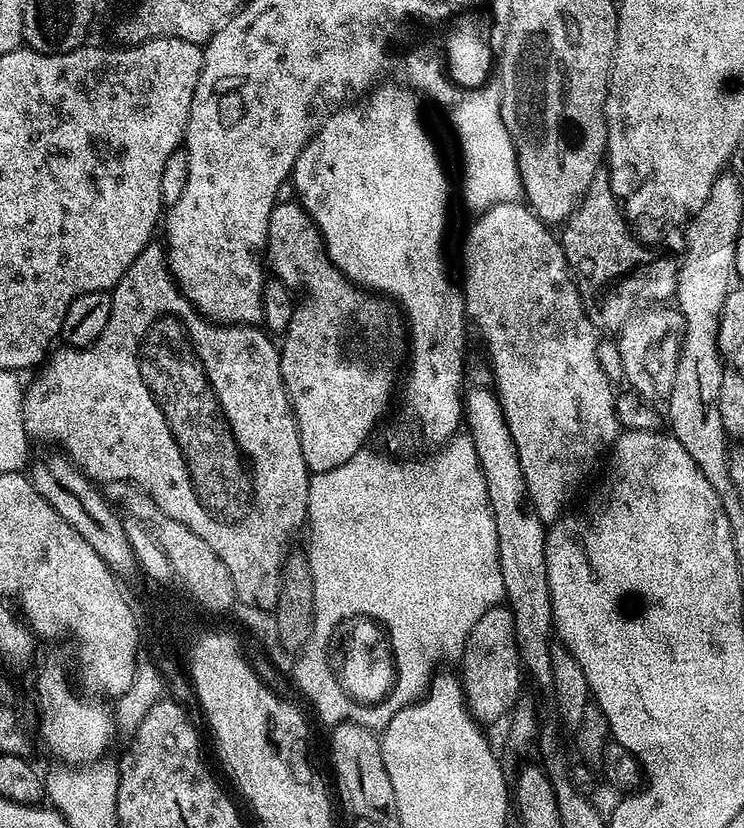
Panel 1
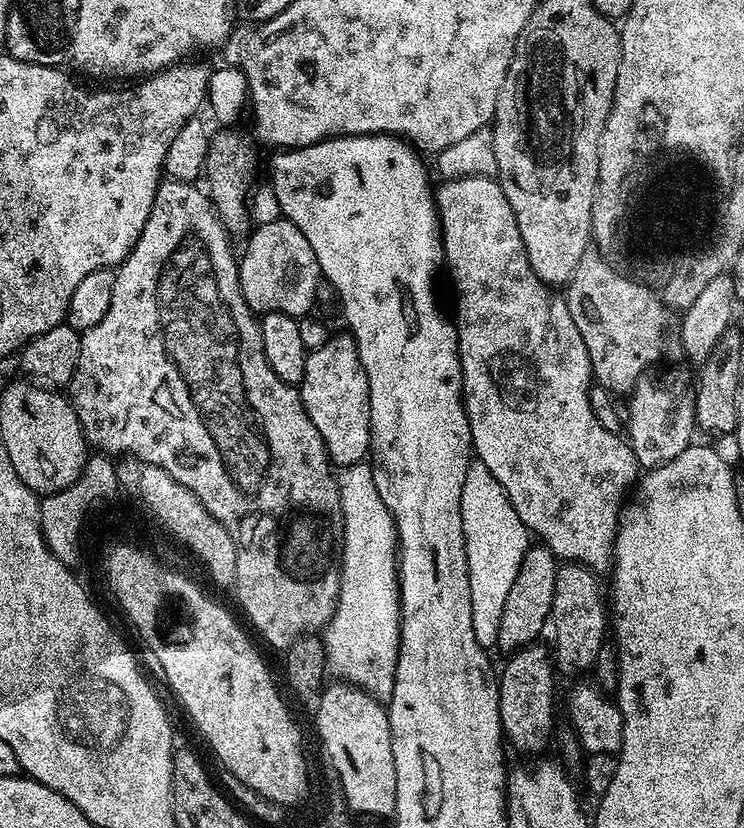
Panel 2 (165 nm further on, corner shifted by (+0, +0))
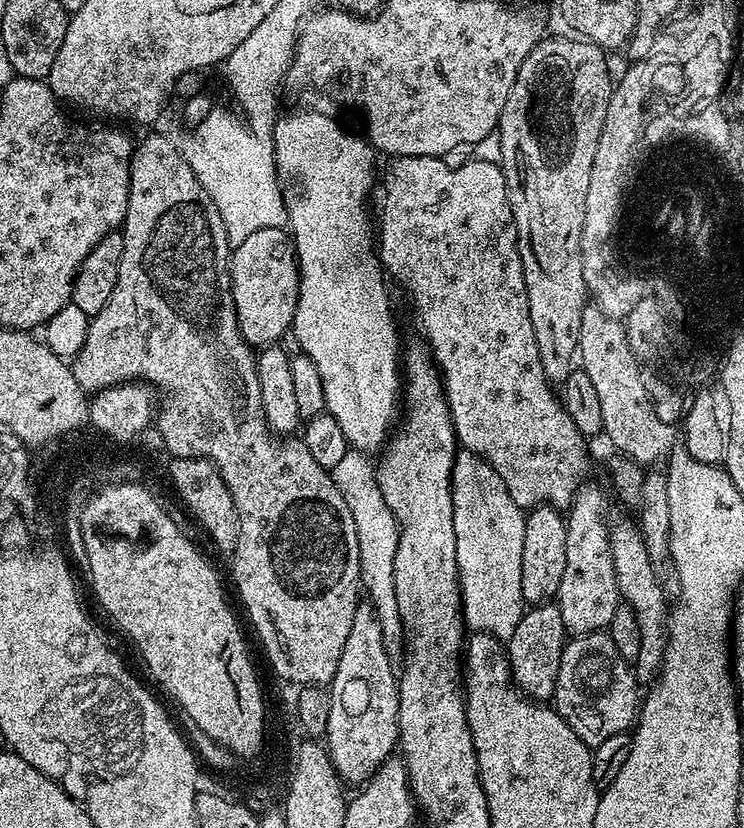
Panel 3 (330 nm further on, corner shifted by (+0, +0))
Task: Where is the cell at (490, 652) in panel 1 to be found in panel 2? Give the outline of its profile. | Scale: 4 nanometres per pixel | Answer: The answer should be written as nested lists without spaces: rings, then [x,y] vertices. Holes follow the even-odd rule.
[[[533,543],[526,550],[518,566],[518,578],[510,585],[510,594],[506,594],[506,607],[502,610],[502,626],[498,626],[496,643],[504,654],[517,652],[527,644],[535,644],[541,639],[540,631],[549,623],[552,614],[552,599],[558,561],[554,553],[543,543]]]

